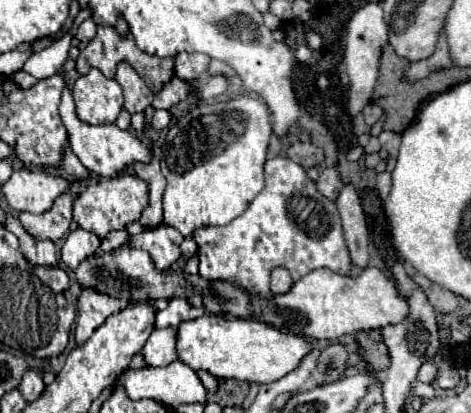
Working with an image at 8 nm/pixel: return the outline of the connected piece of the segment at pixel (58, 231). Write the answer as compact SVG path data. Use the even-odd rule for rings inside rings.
M71 193L71 197L59 197L59 201L55 201L53 209L49 209L43 215L19 213L19 221L21 221L23 229L35 239L59 241L69 231L73 197L75 197L75 193Z

